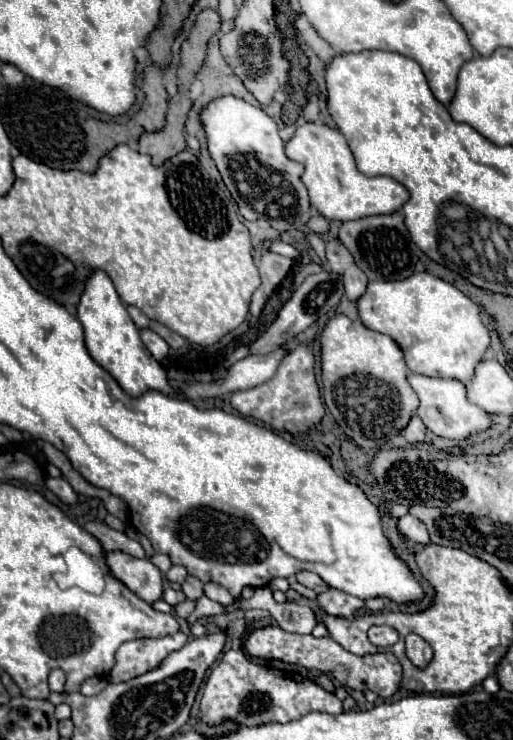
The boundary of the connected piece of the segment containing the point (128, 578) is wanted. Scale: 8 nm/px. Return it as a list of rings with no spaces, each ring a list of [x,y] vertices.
[[[113,550],[105,552],[105,562],[113,578],[123,582],[131,592],[135,592],[145,602],[153,604],[163,594],[163,574],[149,560],[139,560],[127,552]]]

